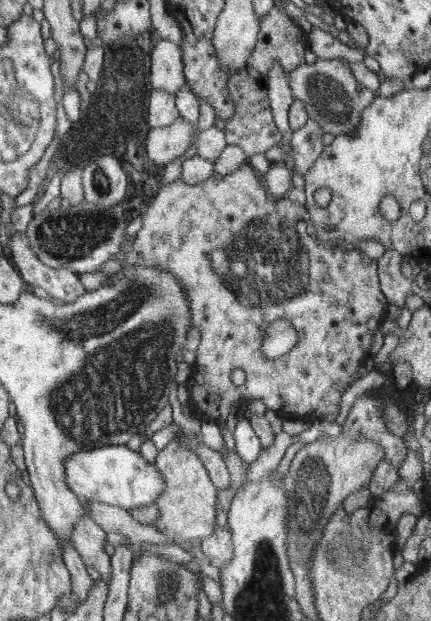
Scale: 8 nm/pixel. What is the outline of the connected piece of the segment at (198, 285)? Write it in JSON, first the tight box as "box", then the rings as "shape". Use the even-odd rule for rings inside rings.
{"box":[134,164,388,426],"shape":[[[243,164],[242,166],[238,167],[238,170],[235,170],[234,172],[226,175],[221,175],[216,172],[212,174],[212,176],[208,177],[208,180],[205,180],[204,182],[200,182],[195,185],[190,185],[189,183],[185,183],[181,178],[178,178],[174,182],[171,182],[171,180],[167,180],[167,184],[162,186],[158,190],[157,195],[154,197],[154,199],[151,200],[148,208],[146,208],[146,212],[144,212],[143,216],[143,225],[142,229],[138,232],[138,234],[135,236],[135,242],[134,242],[134,248],[136,248],[136,252],[138,252],[138,265],[142,265],[144,267],[160,267],[160,269],[166,269],[166,271],[174,272],[174,275],[178,278],[178,283],[182,284],[182,287],[184,287],[186,291],[186,297],[188,297],[188,300],[190,300],[191,304],[191,310],[193,310],[193,326],[198,328],[200,331],[200,344],[198,346],[198,349],[195,350],[196,353],[196,361],[193,364],[193,376],[191,379],[187,382],[187,388],[191,391],[191,398],[190,402],[191,405],[194,406],[196,414],[200,416],[201,420],[206,420],[208,422],[214,422],[218,426],[226,418],[228,418],[228,414],[230,414],[230,406],[234,406],[234,404],[240,404],[240,402],[246,402],[246,400],[252,400],[254,396],[264,396],[266,394],[266,398],[264,399],[266,408],[306,408],[308,412],[312,410],[312,414],[314,414],[314,408],[320,408],[320,416],[323,416],[323,419],[334,421],[335,418],[339,414],[340,410],[340,398],[345,392],[345,389],[348,388],[348,384],[350,383],[350,386],[358,380],[358,368],[360,368],[360,358],[364,358],[364,354],[368,352],[368,348],[372,346],[372,342],[374,342],[374,334],[378,332],[378,329],[381,327],[380,322],[382,322],[382,314],[386,311],[386,306],[388,306],[388,301],[386,298],[384,298],[384,294],[380,292],[380,286],[378,286],[378,276],[377,276],[377,262],[376,260],[370,260],[366,254],[360,253],[357,248],[351,248],[350,250],[345,249],[337,249],[336,247],[328,247],[326,244],[322,244],[321,240],[318,240],[316,235],[310,235],[308,232],[306,232],[306,224],[308,224],[309,220],[312,220],[311,215],[307,211],[307,208],[305,205],[301,205],[295,202],[292,202],[290,199],[286,198],[286,196],[282,197],[274,197],[273,195],[270,195],[268,193],[268,190],[266,186],[264,185],[264,182],[262,180],[262,177],[259,176],[256,171],[248,164]],[[277,319],[286,319],[292,326],[294,327],[294,330],[298,333],[298,338],[296,341],[296,344],[284,355],[281,357],[278,357],[277,359],[266,359],[263,355],[263,352],[261,351],[261,344],[263,341],[263,337],[265,336],[265,329],[271,325],[271,322],[276,321]],[[234,369],[242,369],[246,373],[246,383],[243,386],[236,387],[232,383],[232,380],[230,377],[232,376],[232,371]]]}

